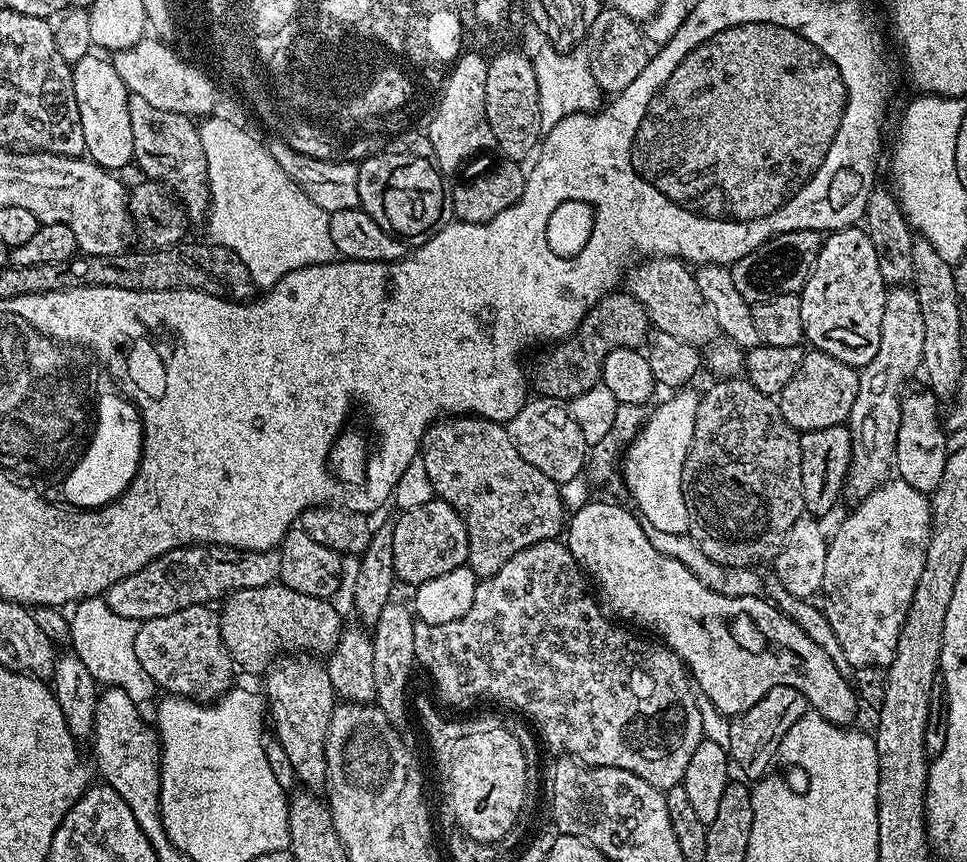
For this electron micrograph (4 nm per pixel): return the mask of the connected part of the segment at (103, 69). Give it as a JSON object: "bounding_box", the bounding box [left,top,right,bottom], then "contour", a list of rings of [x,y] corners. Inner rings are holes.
{"bounding_box":[72,54,134,170],"contour":[[[89,54],[72,65],[74,98],[78,98],[78,118],[82,118],[82,138],[87,159],[100,168],[120,170],[133,163],[134,134],[128,109],[129,91],[111,59]]]}

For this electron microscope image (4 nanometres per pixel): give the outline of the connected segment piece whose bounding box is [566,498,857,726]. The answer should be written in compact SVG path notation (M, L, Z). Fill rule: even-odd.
M592 498L573 511L566 524L566 543L570 554L574 554L576 561L590 577L603 607L617 621L628 622L624 620L632 620L636 616L638 623L657 632L652 634L684 661L699 691L704 692L724 716L740 716L767 692L774 690L774 686L790 686L805 696L811 711L822 714L822 718L830 723L841 726L853 723L852 700L854 704L857 699L855 687L849 677L847 680L840 673L843 672L841 665L834 663L818 642L810 639L790 617L767 599L760 596L729 598L702 586L702 582L698 582L698 578L690 574L686 566L682 566L682 562L674 562L674 558L666 558L666 554L658 554L658 550L650 546L650 538L646 538L641 517L631 507L628 508Z

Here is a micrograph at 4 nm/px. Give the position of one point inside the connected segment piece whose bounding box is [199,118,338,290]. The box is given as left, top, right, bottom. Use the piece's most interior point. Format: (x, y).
(255, 209)

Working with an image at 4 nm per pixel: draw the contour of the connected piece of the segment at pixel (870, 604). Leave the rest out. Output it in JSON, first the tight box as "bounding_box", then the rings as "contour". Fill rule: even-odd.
{"bounding_box":[822,478,932,669],"contour":[[[899,478],[889,479],[857,504],[860,505],[841,522],[836,533],[831,533],[828,541],[822,607],[834,630],[834,638],[838,638],[838,646],[842,646],[842,654],[846,654],[853,669],[862,666],[887,669],[896,657],[900,631],[910,610],[918,578],[922,578],[922,566],[926,562],[932,533],[932,506],[921,489]]]}

